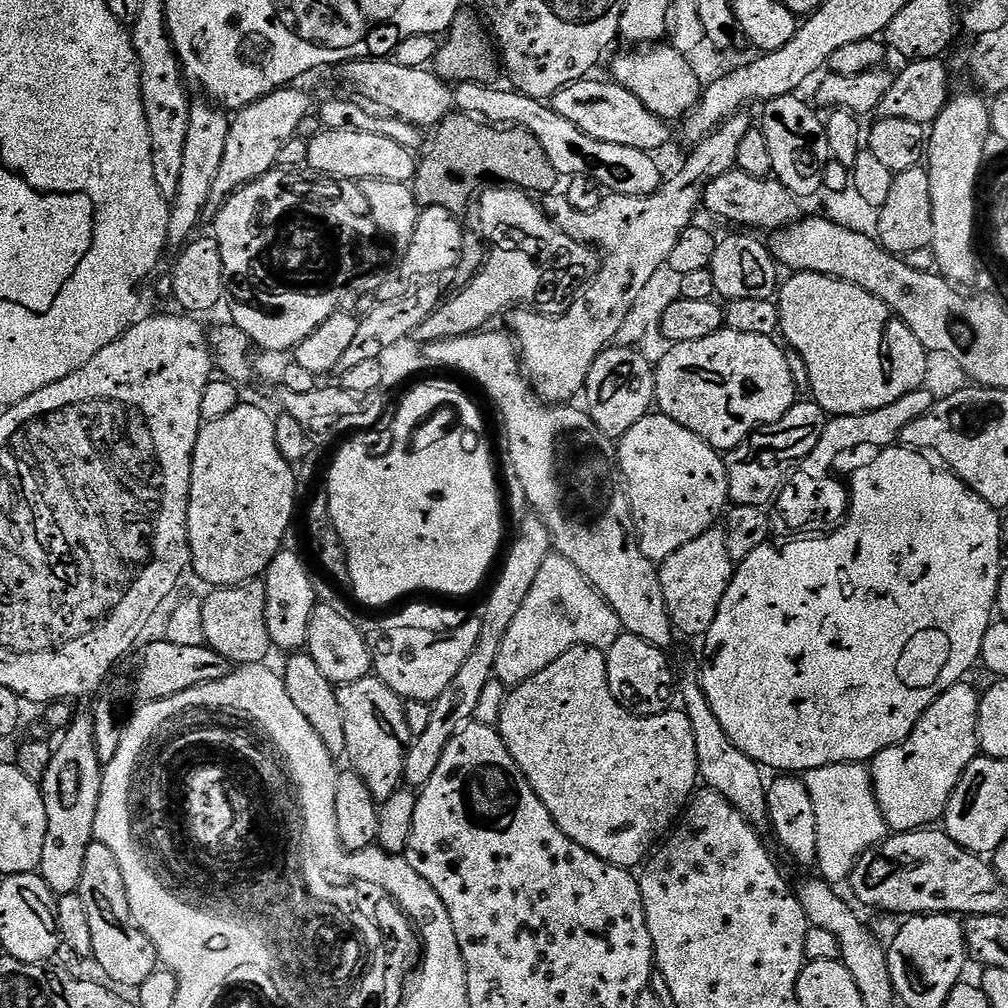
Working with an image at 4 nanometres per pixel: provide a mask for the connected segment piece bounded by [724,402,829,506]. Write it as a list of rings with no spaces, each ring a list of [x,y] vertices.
[[[798,402],[776,424],[763,425],[724,456],[728,471],[728,499],[733,505],[768,506],[786,483],[786,477],[818,446],[829,417],[815,402]]]

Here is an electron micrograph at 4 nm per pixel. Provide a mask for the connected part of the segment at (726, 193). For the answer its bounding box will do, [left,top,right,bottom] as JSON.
[702,170,801,230]

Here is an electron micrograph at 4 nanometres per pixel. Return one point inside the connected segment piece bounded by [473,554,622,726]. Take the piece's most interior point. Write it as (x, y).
(563, 610)

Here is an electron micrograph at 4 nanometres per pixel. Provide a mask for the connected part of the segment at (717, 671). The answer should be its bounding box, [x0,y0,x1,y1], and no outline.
[700,447,1001,774]

